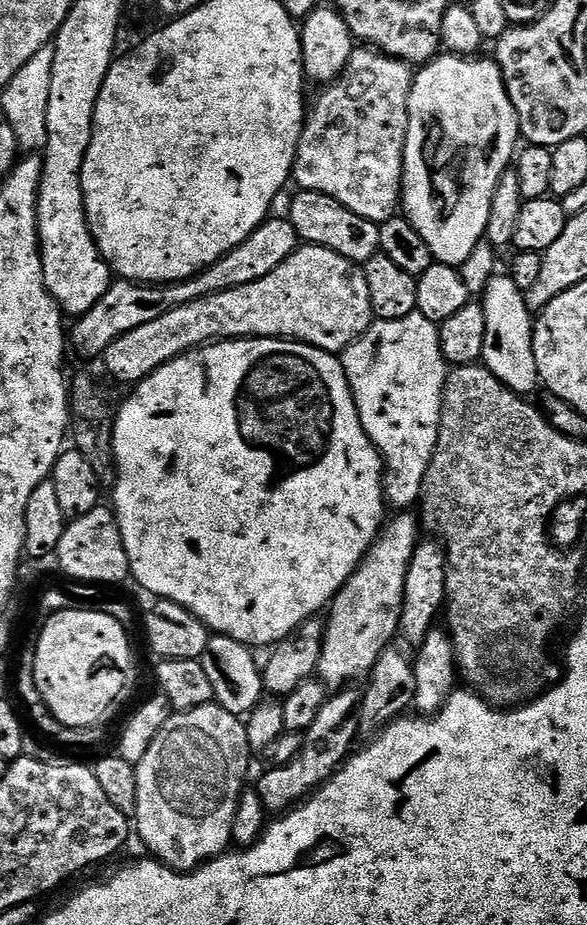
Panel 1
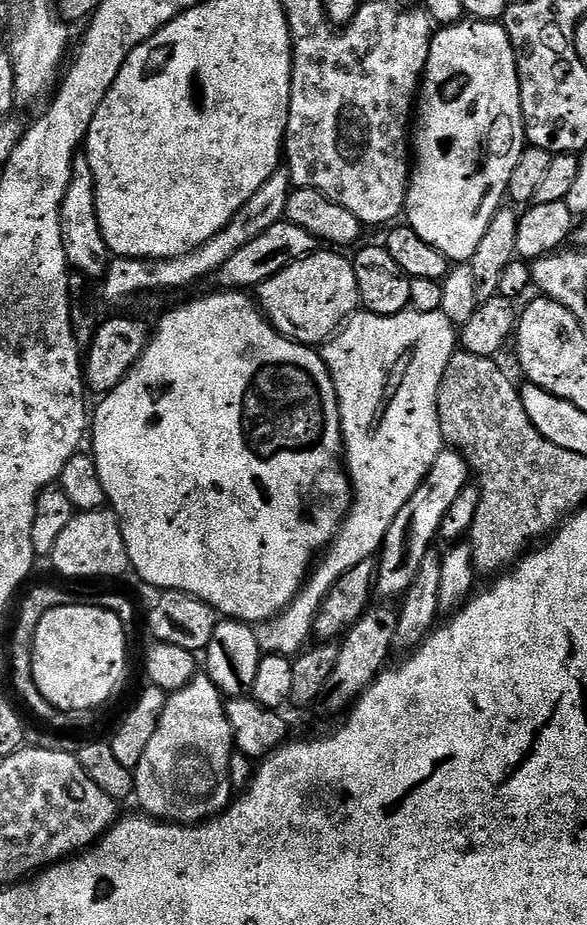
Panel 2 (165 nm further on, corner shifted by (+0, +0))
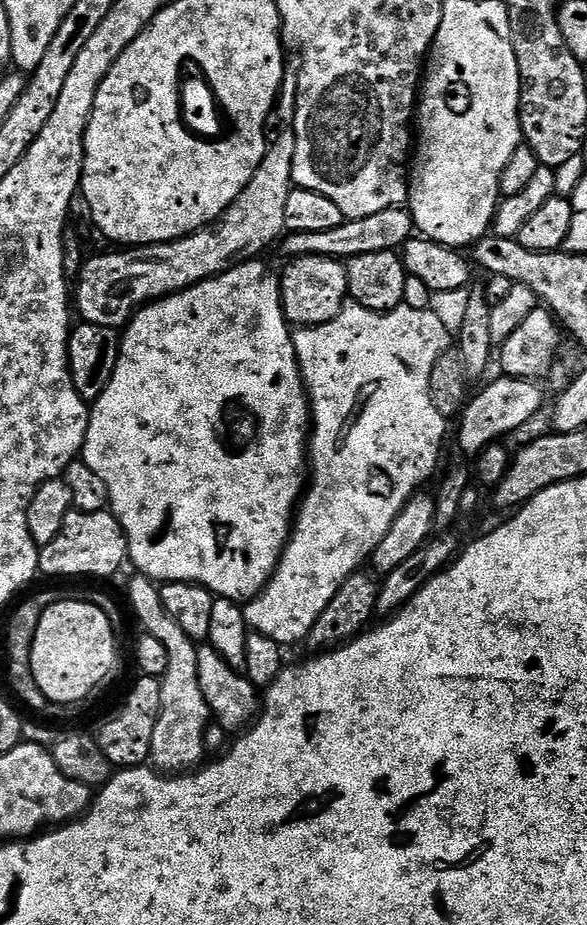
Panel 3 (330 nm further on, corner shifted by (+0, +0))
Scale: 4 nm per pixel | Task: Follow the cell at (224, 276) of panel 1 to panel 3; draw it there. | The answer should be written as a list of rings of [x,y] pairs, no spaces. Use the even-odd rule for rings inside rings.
[[[403,207],[382,210],[379,214],[370,214],[370,218],[345,220],[342,226],[334,230],[314,230],[313,232],[288,232],[283,237],[285,257],[298,256],[334,256],[347,262],[351,256],[391,252],[399,249],[413,235],[412,213]]]

